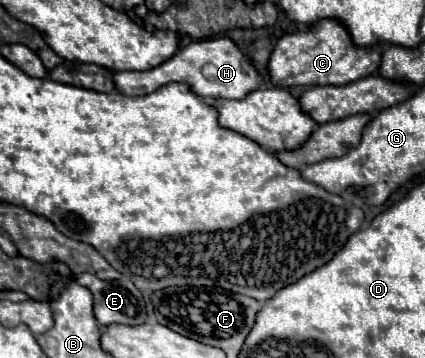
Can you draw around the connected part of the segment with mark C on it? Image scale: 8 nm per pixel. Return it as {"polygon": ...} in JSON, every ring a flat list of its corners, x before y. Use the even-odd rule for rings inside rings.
{"polygon":[[323,19,317,25,291,33,279,39,275,45,267,71,275,87,297,85,347,85,357,79,377,73,381,61,381,47,357,47,353,45,347,29,335,19]]}

